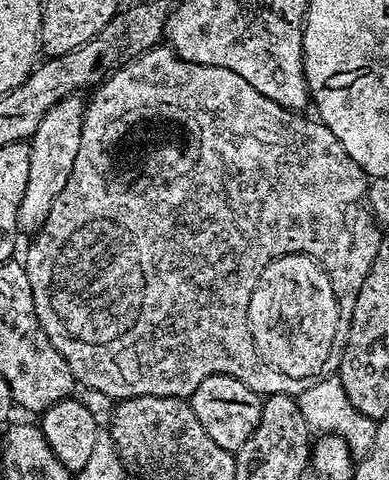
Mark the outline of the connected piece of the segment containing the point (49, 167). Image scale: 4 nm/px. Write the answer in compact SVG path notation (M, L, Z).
M71 94L65 100L53 104L49 112L45 112L45 120L37 124L37 132L29 139L29 181L25 183L25 196L21 196L21 208L17 212L19 233L23 236L34 236L49 220L49 212L53 208L53 200L61 196L61 188L69 180L69 172L73 172L73 163L77 161L77 148L81 148L81 128L83 127L83 111L85 102L79 94Z

